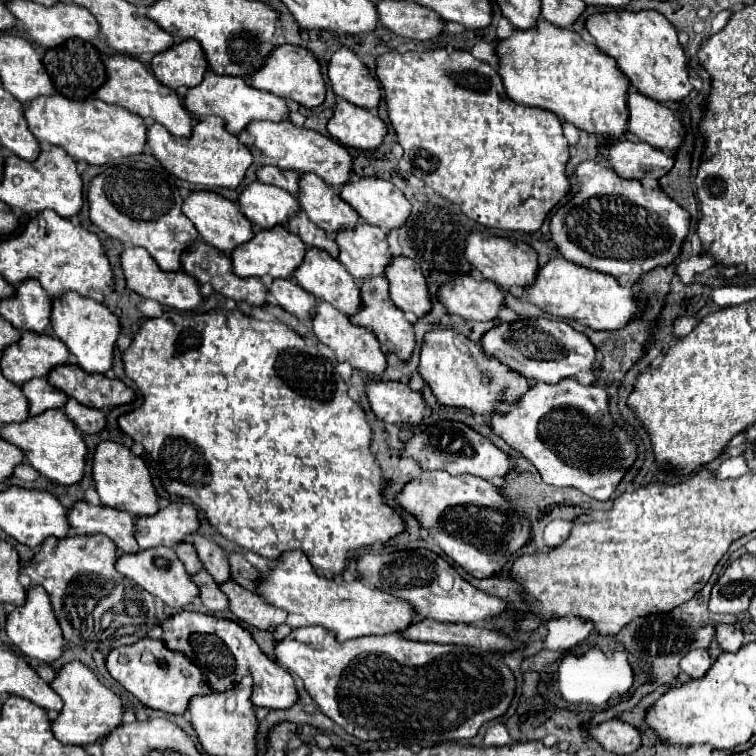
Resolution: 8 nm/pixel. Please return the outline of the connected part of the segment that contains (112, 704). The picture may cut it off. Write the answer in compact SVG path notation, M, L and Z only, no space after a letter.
M80 661L66 663L56 677L50 681L50 687L62 697L64 707L58 713L58 717L52 721L52 733L62 743L74 743L74 745L86 745L92 741L98 741L102 735L110 733L114 727L122 723L122 701L118 695L114 695L108 687L104 687L96 675L82 665Z

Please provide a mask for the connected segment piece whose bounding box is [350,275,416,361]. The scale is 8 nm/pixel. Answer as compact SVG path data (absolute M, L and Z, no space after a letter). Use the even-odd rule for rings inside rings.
M378 275L378 277L362 279L360 281L360 295L362 295L362 305L360 305L358 313L350 317L350 321L356 323L356 325L362 325L362 327L368 327L388 353L394 353L404 361L410 359L410 355L414 351L414 345L416 345L414 329L412 329L412 323L404 317L404 311L394 307L394 303L390 303L386 277Z

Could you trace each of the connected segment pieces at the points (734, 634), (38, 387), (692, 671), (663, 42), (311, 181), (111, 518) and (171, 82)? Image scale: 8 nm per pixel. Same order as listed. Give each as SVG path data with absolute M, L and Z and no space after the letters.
M720 623L716 627L716 641L724 651L736 651L742 643L744 635L740 631L738 625L728 625L728 623Z
M30 379L30 383L22 385L22 393L28 399L30 415L40 415L46 409L64 407L68 399L64 391L58 391L46 379Z
M692 649L680 661L680 669L684 673L688 673L692 679L702 677L702 673L706 673L710 669L710 665L712 665L712 659L706 649Z
M610 9L590 15L584 27L594 37L596 47L616 59L618 69L642 95L656 101L682 101L692 91L684 49L678 43L674 25L662 13L654 9L638 13L628 9Z
M300 173L296 199L310 221L326 233L340 231L342 227L354 227L354 223L358 223L358 213L338 195L334 187L326 185L314 173Z
M76 501L68 511L68 523L76 535L102 533L110 537L124 553L138 551L138 543L134 539L134 517L126 515L126 511L106 505L92 505L88 501Z
M184 39L158 53L150 67L154 77L170 89L196 87L208 69L206 57L202 55L202 47L196 39Z

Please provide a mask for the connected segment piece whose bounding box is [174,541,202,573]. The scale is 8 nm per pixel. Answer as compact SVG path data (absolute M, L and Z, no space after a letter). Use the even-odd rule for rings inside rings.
M180 541L180 543L174 547L174 551L176 551L178 559L182 559L182 563L184 563L184 567L186 567L188 573L194 573L194 571L200 571L200 569L202 569L202 563L200 563L200 559L198 559L192 543Z

